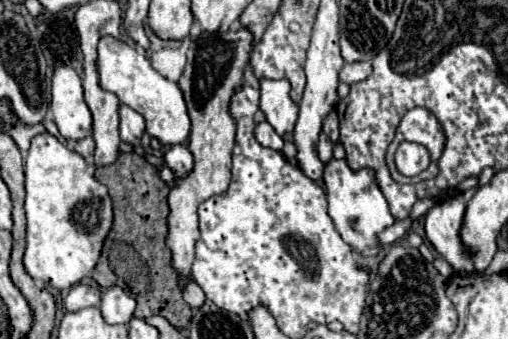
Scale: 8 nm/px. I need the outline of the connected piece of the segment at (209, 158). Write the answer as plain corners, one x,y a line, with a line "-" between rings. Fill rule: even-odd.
247,28
227,32
203,32
191,42
187,50
187,66
179,80
179,88
185,96
191,116
189,150
195,156
195,168
187,178
175,180
175,188
169,192
169,236
167,246
173,254
173,268
183,276
189,274
195,258
195,242
199,240
197,206
215,194
223,194
231,180
231,152
235,140
233,116
229,116
229,96
233,88
243,84
243,72
253,50
253,34

